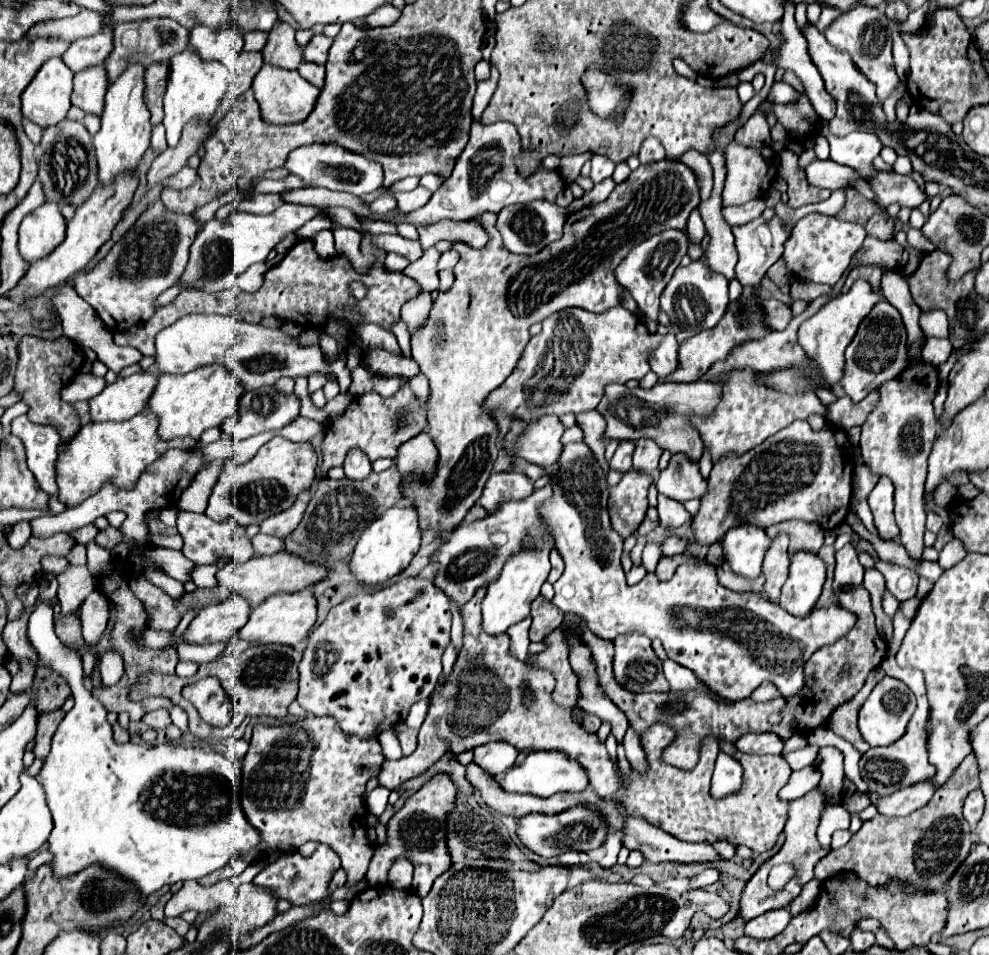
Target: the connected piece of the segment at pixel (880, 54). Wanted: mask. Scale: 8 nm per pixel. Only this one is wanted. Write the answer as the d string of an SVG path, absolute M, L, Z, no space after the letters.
M866 4L856 6L854 10L850 10L848 14L838 16L830 28L824 32L826 40L836 48L836 50L844 50L852 56L854 64L864 70L864 74L868 74L868 78L872 78L872 82L878 86L878 98L880 104L884 104L884 100L898 88L900 78L896 74L894 68L894 60L892 55L892 34L890 34L890 26L888 26L888 18L880 8L872 8Z

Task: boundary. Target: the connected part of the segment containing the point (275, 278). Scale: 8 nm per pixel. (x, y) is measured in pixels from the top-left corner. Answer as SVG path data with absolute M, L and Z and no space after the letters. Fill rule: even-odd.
M302 240L294 244L286 256L272 266L266 276L264 284L256 292L244 292L240 288L224 290L222 294L206 294L206 290L188 288L182 290L170 304L160 306L156 314L126 332L116 332L114 342L120 346L132 346L140 350L144 356L154 356L154 340L160 330L174 324L178 318L186 314L226 314L240 318L244 322L260 322L266 316L278 318L278 320L290 320L290 322L308 322L310 326L320 326L322 322L328 322L332 318L344 320L354 328L360 328L364 324L378 324L384 330L392 330L392 326L400 320L400 308L404 302L416 298L422 290L420 284L412 278L408 278L402 272L390 272L384 268L384 252L374 252L376 262L368 268L366 274L360 274L354 270L354 266L344 256L334 256L328 260L320 260L314 252L314 246L310 240ZM352 280L362 280L368 286L368 296L364 300L352 300L352 294L348 292L348 284Z

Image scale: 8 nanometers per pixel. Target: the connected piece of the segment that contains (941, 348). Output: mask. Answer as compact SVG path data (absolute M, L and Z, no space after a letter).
M928 338L922 350L922 360L932 366L940 366L948 360L952 352L952 344L948 338Z

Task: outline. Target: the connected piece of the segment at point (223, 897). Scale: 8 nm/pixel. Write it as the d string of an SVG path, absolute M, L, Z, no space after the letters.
M252 864L236 878L220 880L214 886L200 886L196 880L186 880L182 890L174 894L166 906L166 916L180 916L184 910L196 910L196 912L210 912L218 906L224 906L232 902L238 895L240 884L252 882L254 877L263 870L264 866Z

